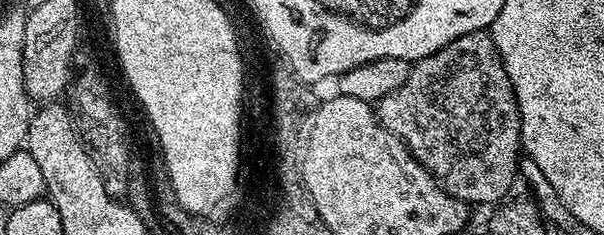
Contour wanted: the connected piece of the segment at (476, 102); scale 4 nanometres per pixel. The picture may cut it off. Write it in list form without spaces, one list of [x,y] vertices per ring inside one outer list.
[[[477,30],[471,34],[460,36],[456,40],[449,42],[444,48],[432,52],[432,56],[422,58],[419,62],[413,63],[408,80],[404,80],[404,84],[400,84],[400,88],[396,88],[396,92],[388,92],[388,96],[380,99],[376,104],[376,113],[382,126],[388,128],[388,132],[395,134],[414,153],[414,157],[417,158],[419,164],[429,170],[442,183],[442,187],[448,193],[459,198],[461,202],[467,204],[494,202],[493,204],[498,204],[509,195],[506,193],[513,188],[514,177],[518,174],[518,154],[520,158],[520,151],[522,150],[522,117],[516,100],[516,92],[512,88],[512,80],[508,80],[508,72],[500,60],[500,52],[487,31]]]

